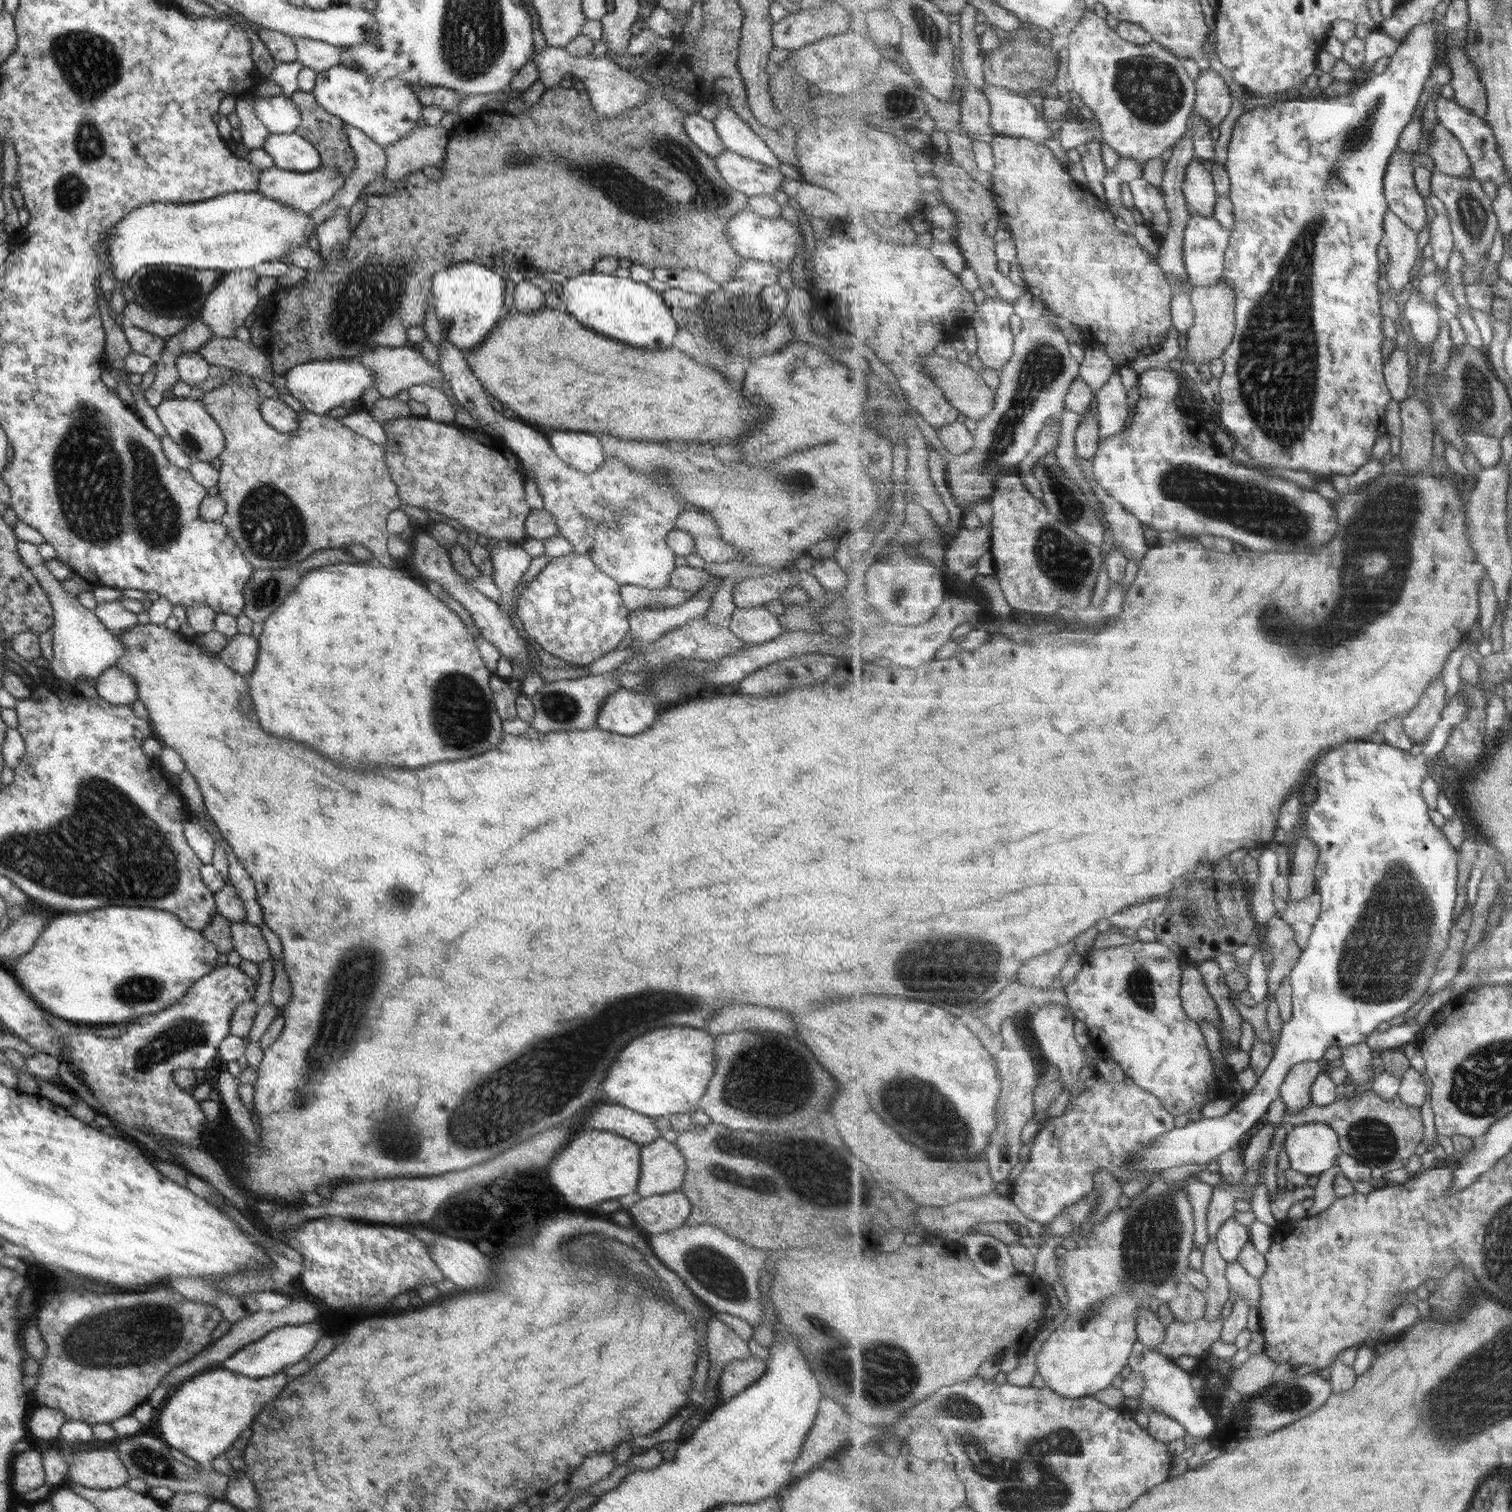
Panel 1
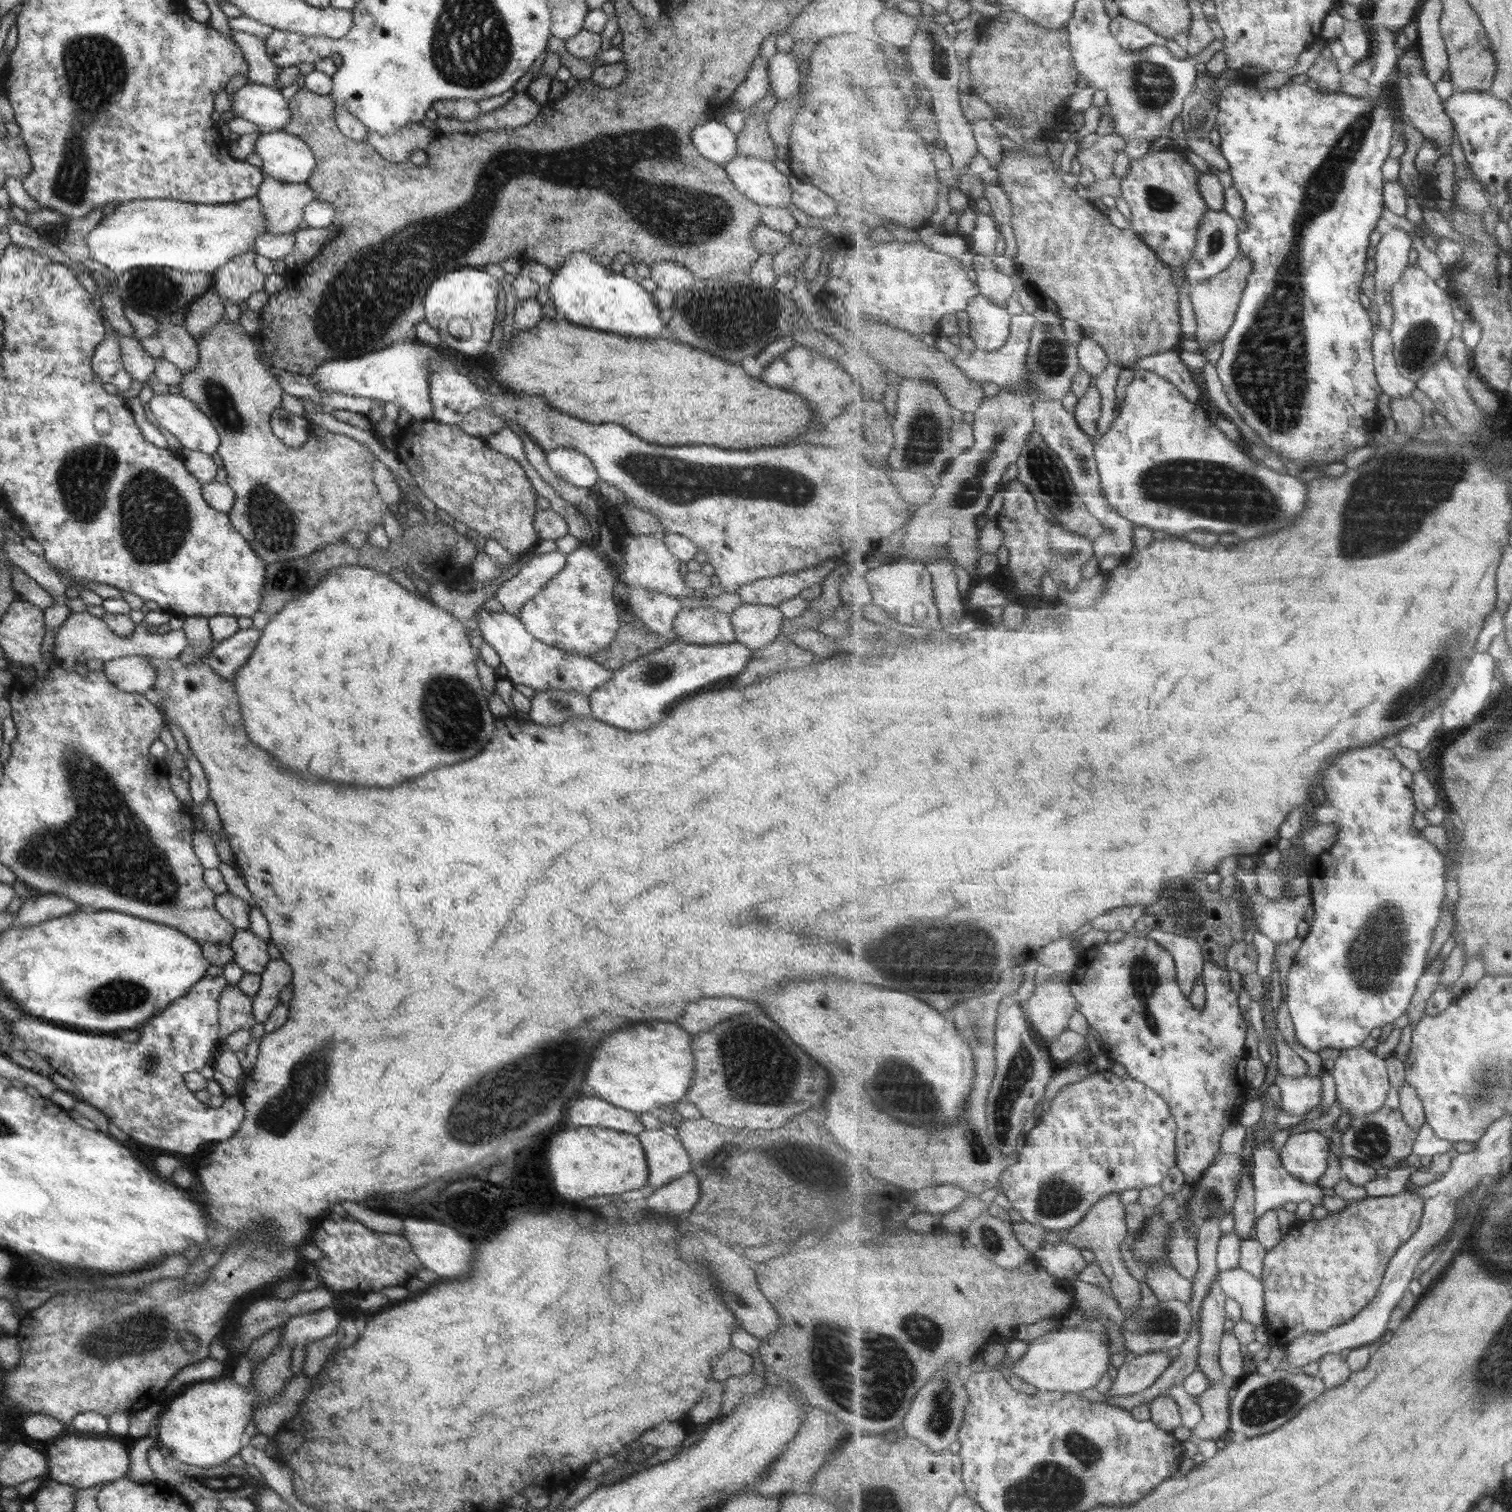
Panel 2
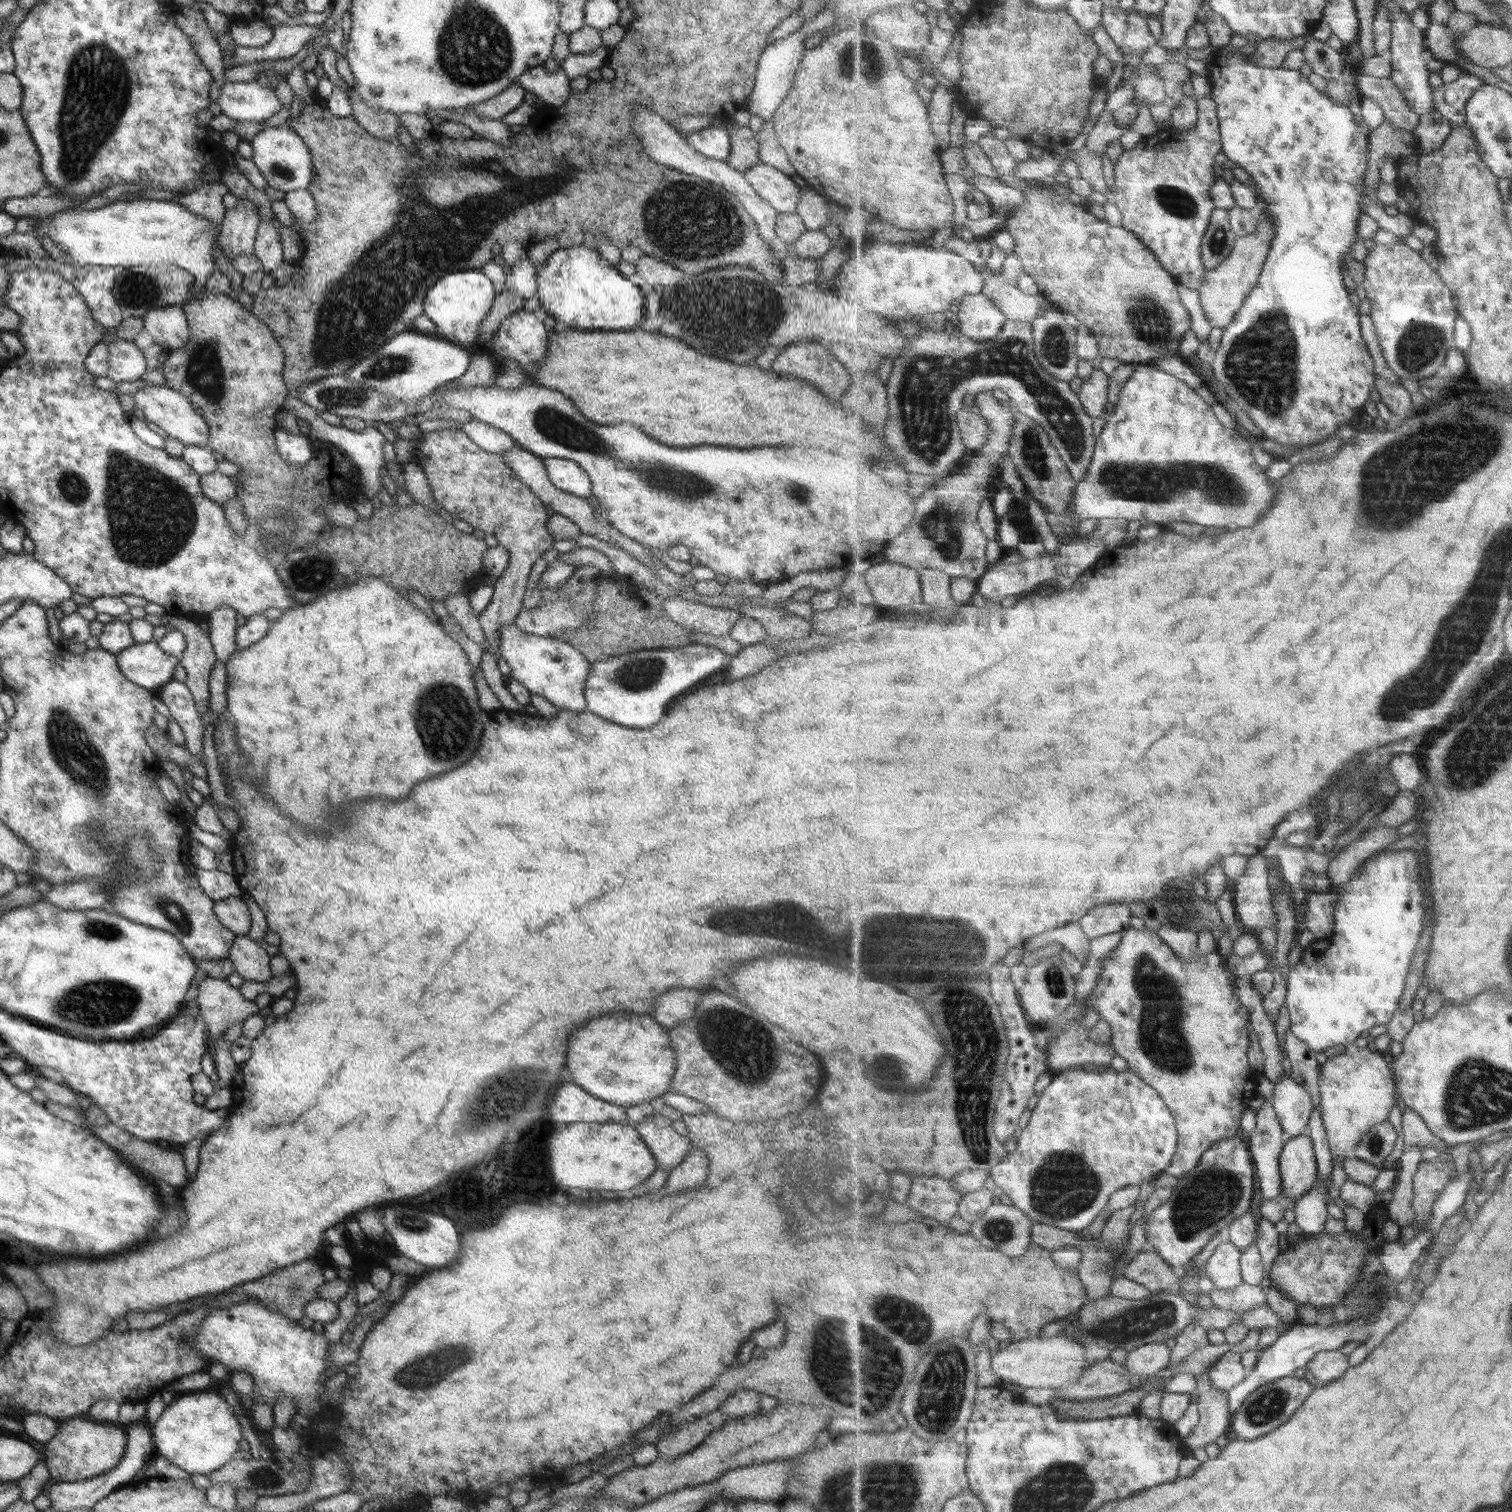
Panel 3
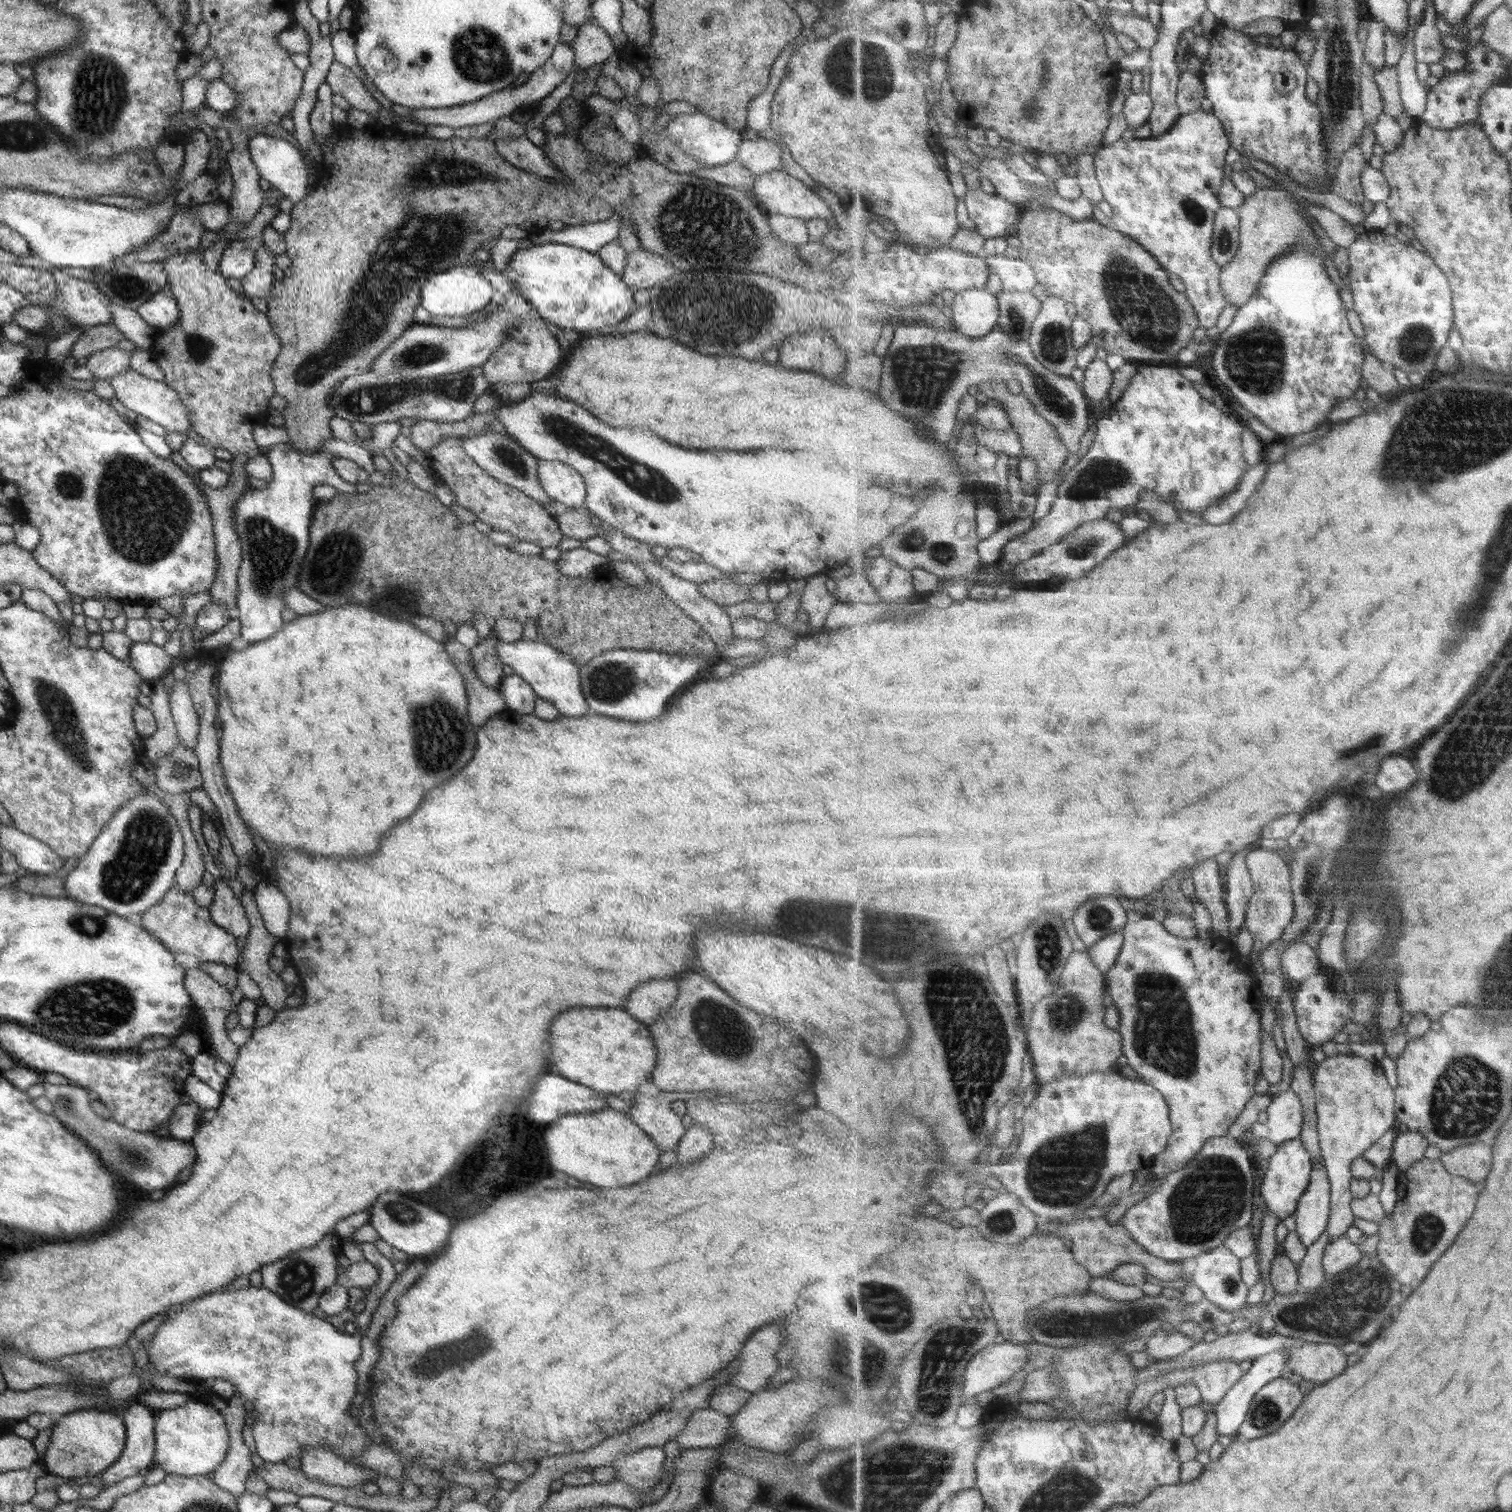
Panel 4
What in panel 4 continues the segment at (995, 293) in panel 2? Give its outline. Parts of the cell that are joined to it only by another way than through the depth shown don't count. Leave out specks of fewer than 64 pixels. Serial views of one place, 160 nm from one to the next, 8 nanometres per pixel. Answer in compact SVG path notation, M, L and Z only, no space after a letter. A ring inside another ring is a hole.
M1009 292L998 294L1001 315L998 326L1011 336L1029 338L1035 319L1042 311L1042 302L1030 292Z

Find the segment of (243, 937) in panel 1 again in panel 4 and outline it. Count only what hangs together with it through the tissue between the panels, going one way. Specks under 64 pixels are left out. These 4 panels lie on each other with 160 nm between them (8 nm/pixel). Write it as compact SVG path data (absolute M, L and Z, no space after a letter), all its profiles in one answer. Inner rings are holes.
M245 887L242 891L240 904L245 912L245 917L249 922L249 933L245 937L247 940L245 941L244 946L238 952L239 956L237 963L241 970L243 970L243 972L245 972L245 974L247 974L247 976L257 984L261 992L260 996L263 998L264 1006L267 1006L267 1008L272 1009L275 1012L285 1011L287 1010L285 997L288 995L285 993L286 984L281 981L279 974L267 965L267 960L269 960L269 956L272 954L273 945L281 940L275 939L275 937L267 933L262 921L262 916L257 906L255 906L253 894L251 894L249 890L245 889Z

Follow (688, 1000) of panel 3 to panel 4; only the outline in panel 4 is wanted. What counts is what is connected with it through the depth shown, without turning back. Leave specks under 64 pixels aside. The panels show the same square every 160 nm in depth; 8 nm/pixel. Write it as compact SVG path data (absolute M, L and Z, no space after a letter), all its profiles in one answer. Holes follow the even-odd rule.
M651 979L631 992L621 1010L641 1024L653 1024L675 1003L677 991L678 984L674 979Z

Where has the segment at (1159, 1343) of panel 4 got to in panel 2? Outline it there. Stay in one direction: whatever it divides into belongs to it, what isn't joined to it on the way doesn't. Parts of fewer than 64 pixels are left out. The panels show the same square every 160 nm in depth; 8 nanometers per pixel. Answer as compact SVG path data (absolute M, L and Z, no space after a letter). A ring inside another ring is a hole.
M1167 1353L1129 1354L1118 1370L1110 1394L1127 1396L1147 1391L1171 1367Z

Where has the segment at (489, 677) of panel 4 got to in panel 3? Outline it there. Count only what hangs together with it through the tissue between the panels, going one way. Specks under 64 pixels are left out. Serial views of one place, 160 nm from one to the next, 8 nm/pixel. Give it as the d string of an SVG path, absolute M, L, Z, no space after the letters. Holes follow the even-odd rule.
M459 429L420 432L417 439L414 450L416 465L427 478L434 502L445 512L449 512L453 519L459 518L473 529L493 536L497 544L507 551L507 566L493 583L492 599L488 600L487 606L476 616L485 635L486 647L497 660L498 628L514 622L515 615L521 610L521 599L525 594L533 562L545 550L549 550L555 541L545 531L548 517L545 506L501 462L499 455L481 450Z

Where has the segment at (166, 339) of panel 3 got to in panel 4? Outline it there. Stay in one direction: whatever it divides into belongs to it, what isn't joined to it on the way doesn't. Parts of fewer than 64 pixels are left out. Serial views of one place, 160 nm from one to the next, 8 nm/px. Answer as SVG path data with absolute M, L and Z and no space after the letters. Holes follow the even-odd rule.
M167 287L142 302L137 307L136 313L143 319L143 322L154 327L156 333L173 326L179 316L174 296Z

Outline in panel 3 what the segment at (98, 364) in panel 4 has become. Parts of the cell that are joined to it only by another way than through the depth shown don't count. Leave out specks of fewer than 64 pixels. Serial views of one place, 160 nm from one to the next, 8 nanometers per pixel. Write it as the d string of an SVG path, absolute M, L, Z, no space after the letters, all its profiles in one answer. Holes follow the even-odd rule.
M113 337L106 345L109 353L106 376L111 380L131 382L146 372L145 359L132 341Z

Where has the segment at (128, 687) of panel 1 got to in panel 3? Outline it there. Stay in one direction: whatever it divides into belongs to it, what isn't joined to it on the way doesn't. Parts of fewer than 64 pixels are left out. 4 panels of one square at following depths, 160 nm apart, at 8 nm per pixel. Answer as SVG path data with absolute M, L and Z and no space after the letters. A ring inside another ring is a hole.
M156 641L135 643L114 654L119 673L135 686L152 692L172 680L179 657L165 654Z

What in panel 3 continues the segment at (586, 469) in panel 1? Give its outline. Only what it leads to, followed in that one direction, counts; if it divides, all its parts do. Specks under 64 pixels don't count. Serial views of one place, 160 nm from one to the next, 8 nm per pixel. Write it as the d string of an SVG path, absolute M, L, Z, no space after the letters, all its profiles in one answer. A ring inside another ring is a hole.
M545 458L541 459L541 463L555 488L577 498L585 499L591 495L590 478L575 462L561 458Z

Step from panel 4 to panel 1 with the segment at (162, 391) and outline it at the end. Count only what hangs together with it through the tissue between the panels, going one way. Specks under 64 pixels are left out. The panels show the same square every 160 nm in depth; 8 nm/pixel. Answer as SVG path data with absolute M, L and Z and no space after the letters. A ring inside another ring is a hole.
M192 396L188 399L174 397L171 400L162 400L154 410L159 421L161 421L161 425L167 431L167 436L192 462L209 462L218 458L223 452L223 447L226 446L224 437L197 397Z

